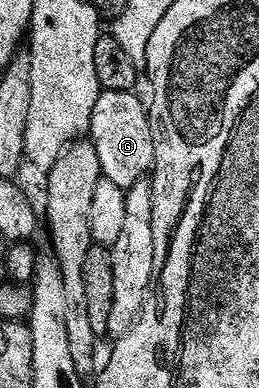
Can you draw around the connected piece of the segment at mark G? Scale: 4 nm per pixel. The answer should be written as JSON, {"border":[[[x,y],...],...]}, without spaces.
{"border":[[[103,90],[97,100],[97,108],[93,108],[93,120],[89,131],[90,141],[99,147],[103,177],[113,180],[113,184],[126,191],[132,190],[138,182],[144,181],[155,168],[157,134],[154,129],[151,131],[151,118],[147,115],[147,106],[137,95],[138,93],[130,90],[125,92]]]}

